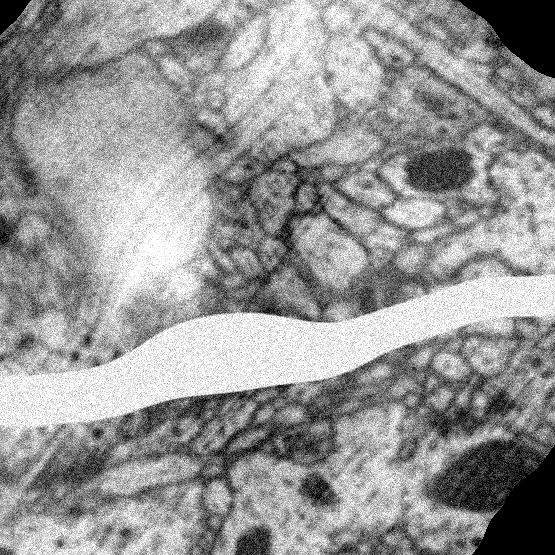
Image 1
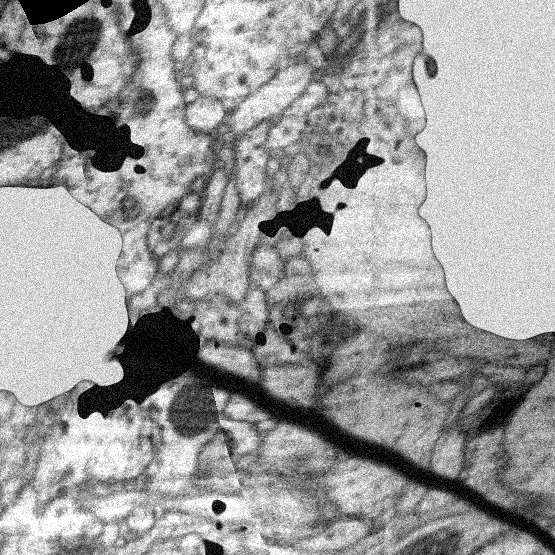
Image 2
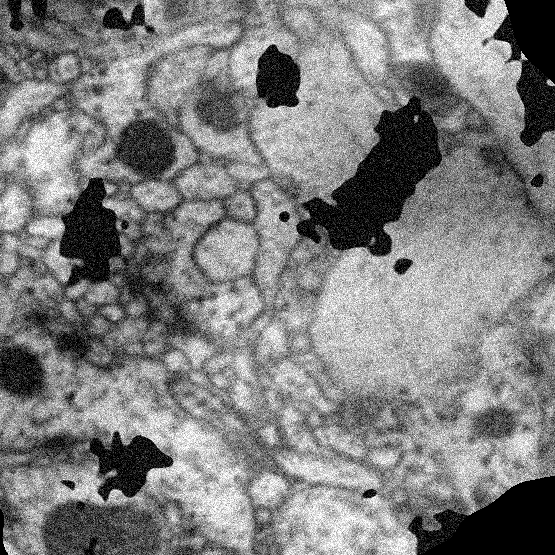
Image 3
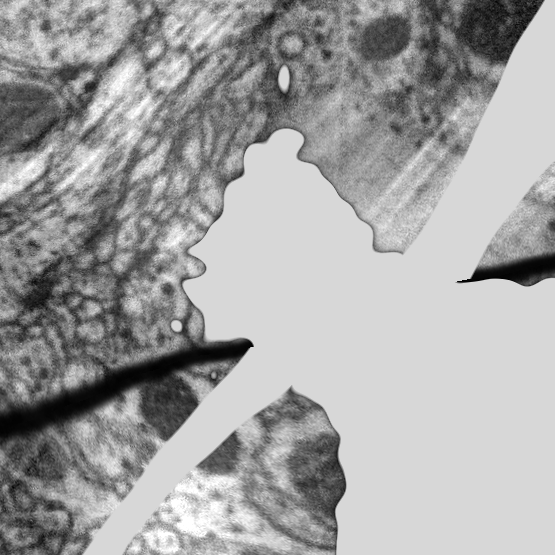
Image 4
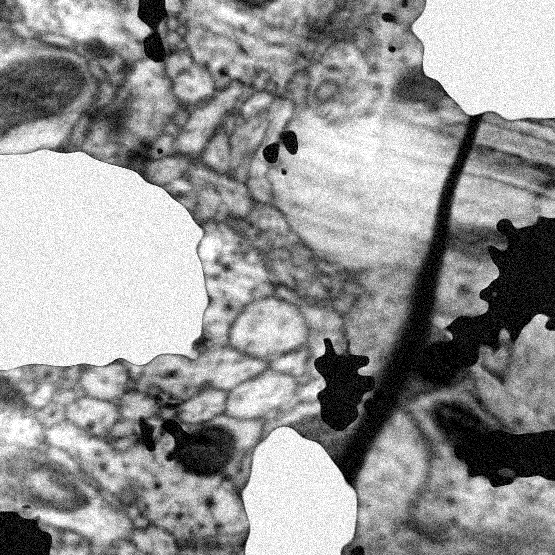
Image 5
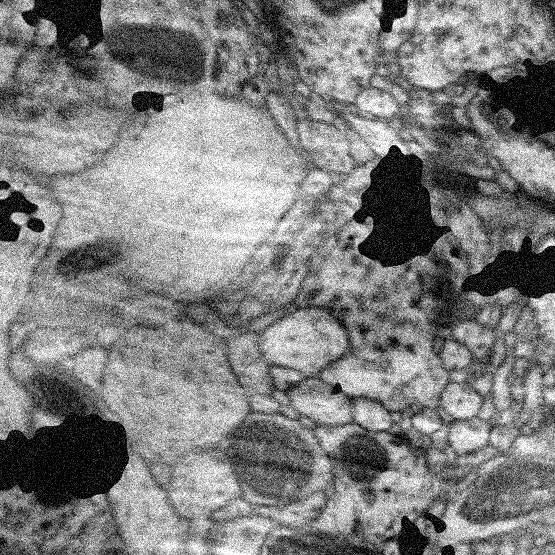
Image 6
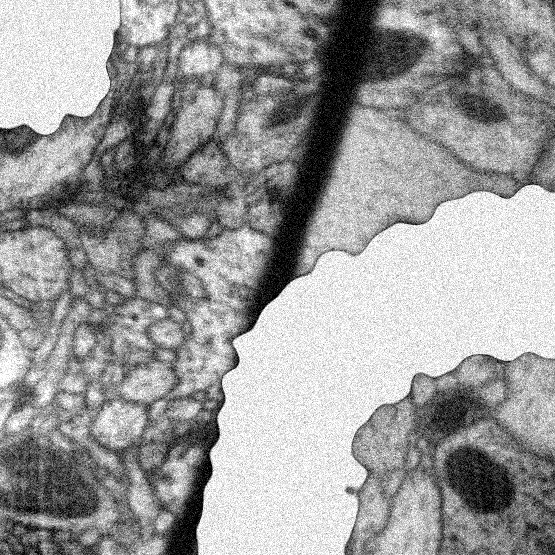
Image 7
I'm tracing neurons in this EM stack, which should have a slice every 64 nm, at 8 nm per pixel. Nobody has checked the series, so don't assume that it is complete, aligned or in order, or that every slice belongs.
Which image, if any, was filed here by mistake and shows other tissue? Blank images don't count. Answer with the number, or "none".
none

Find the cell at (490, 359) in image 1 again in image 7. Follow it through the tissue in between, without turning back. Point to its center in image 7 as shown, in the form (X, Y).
(147, 382)

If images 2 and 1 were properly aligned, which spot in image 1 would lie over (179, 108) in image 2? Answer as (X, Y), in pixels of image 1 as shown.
(232, 522)

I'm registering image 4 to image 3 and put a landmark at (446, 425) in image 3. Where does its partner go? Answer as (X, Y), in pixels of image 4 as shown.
(350, 55)

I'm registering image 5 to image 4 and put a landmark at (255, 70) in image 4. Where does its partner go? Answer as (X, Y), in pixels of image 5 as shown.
(272, 94)

